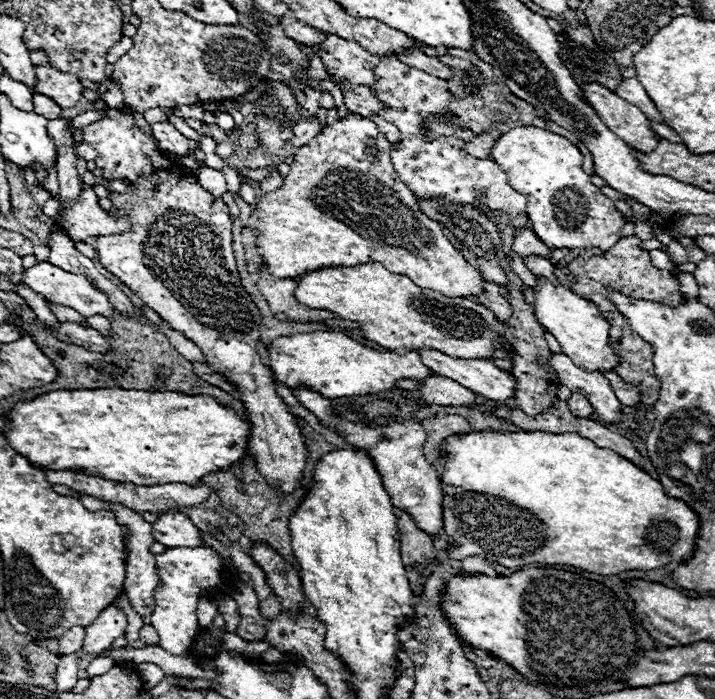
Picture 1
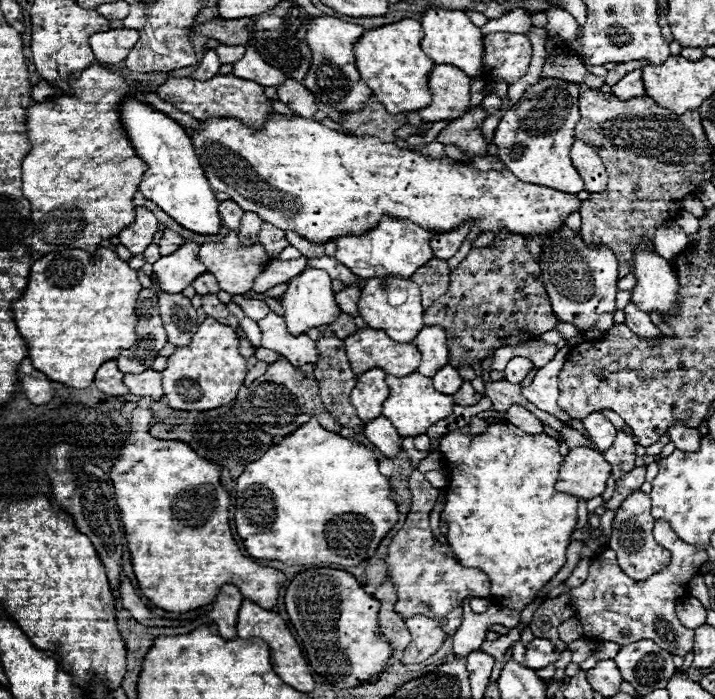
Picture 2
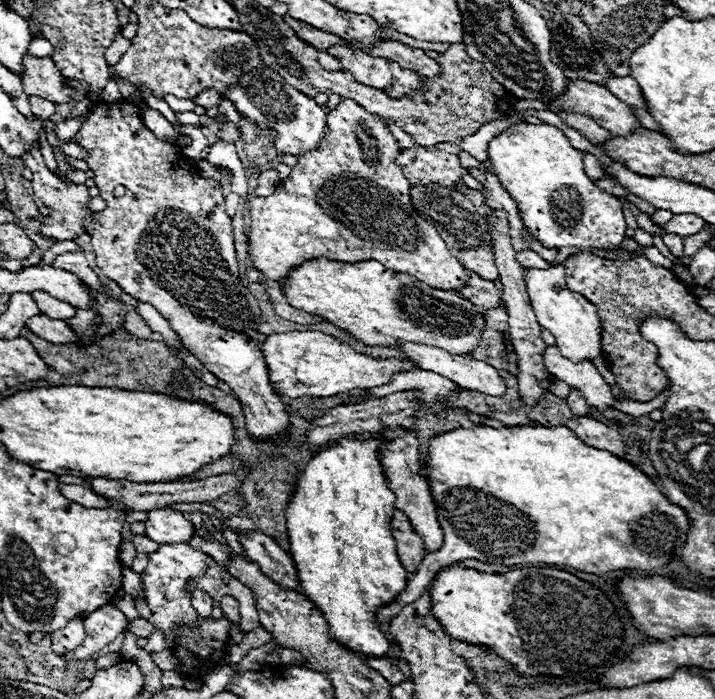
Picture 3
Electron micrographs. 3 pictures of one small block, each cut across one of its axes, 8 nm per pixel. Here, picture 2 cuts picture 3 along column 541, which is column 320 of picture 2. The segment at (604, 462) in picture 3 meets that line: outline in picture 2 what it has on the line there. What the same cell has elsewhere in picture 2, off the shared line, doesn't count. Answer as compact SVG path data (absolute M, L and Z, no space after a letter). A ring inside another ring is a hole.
M312 418L268 448L260 460L244 468L236 480L234 522L246 552L254 558L280 560L288 566L322 562L358 566L362 560L374 556L380 540L398 520L396 502L388 496L390 490L388 478L378 472L378 460L372 450L324 430L318 420Z

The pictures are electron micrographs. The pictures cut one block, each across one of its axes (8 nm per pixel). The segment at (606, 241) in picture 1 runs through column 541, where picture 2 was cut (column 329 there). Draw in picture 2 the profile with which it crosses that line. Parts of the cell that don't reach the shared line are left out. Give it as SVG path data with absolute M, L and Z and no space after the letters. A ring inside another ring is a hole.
M272 114L260 130L248 128L240 120L232 118L210 118L200 122L200 128L192 130L190 138L214 192L224 192L230 200L236 200L240 208L260 214L264 222L282 230L292 230L318 244L346 234L362 234L364 230L374 228L382 214L408 218L438 234L454 230L462 222L474 222L480 218L482 232L490 230L498 234L498 228L504 226L510 234L546 236L560 228L570 212L580 208L580 200L574 194L522 182L508 170L482 172L472 164L460 166L450 164L448 160L428 160L422 154L398 148L392 142L356 138L300 116L288 118Z

